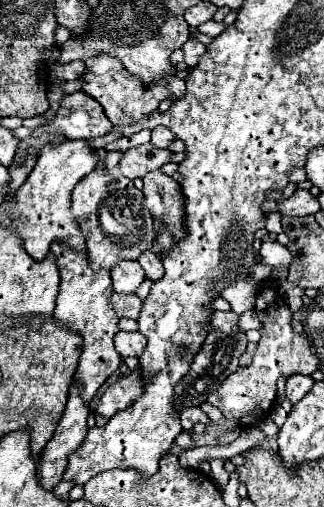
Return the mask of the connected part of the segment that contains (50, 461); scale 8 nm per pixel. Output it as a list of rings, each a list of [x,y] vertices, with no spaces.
[[[72,385],[66,411],[54,431],[54,437],[48,441],[40,457],[38,479],[44,489],[52,489],[60,483],[68,465],[68,455],[74,453],[86,437],[88,415],[90,407],[84,405],[84,401],[80,399],[78,385]]]

